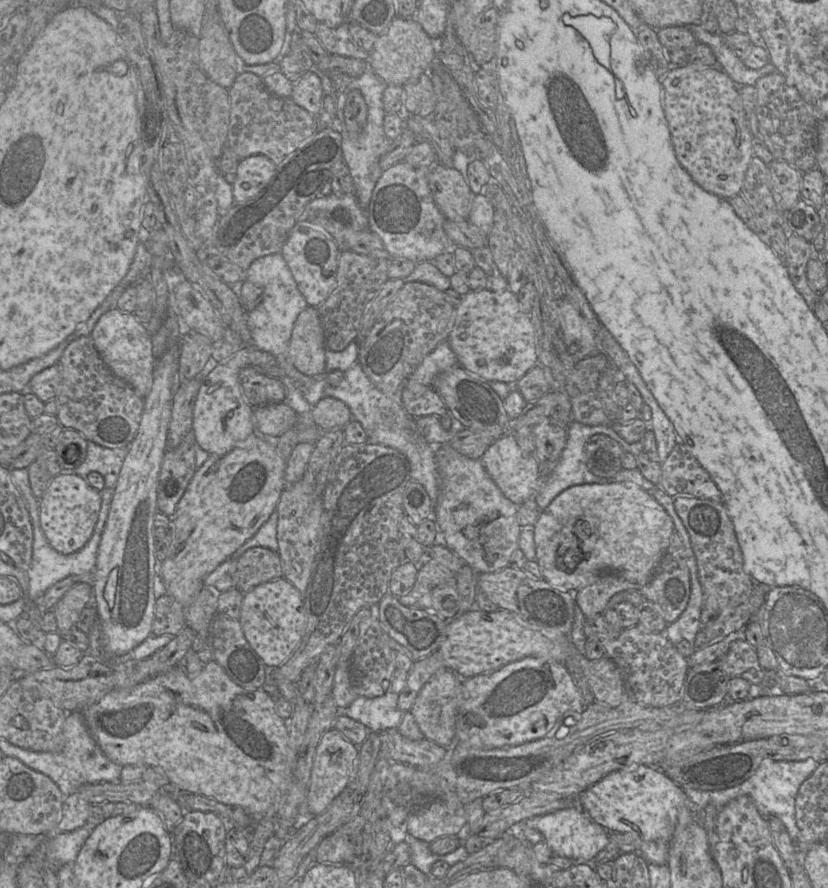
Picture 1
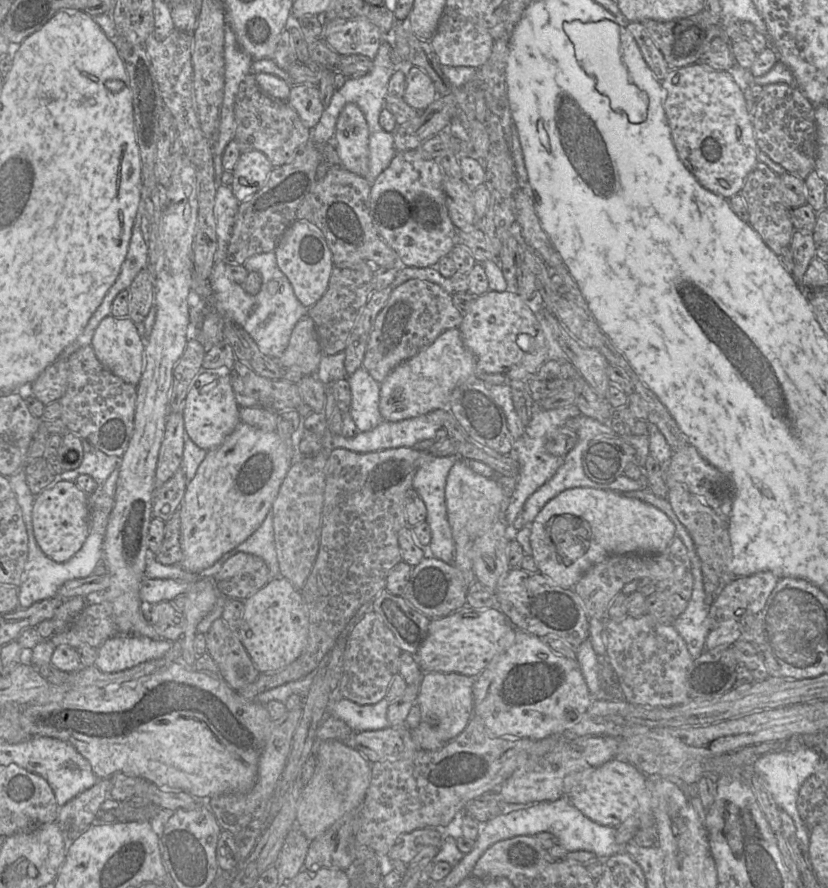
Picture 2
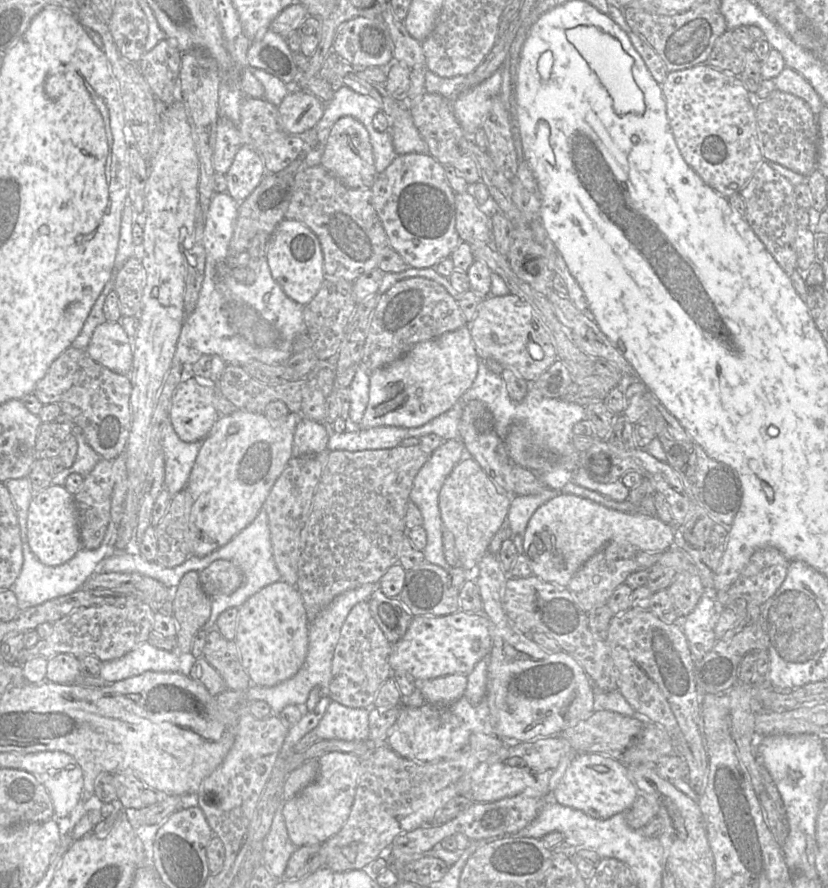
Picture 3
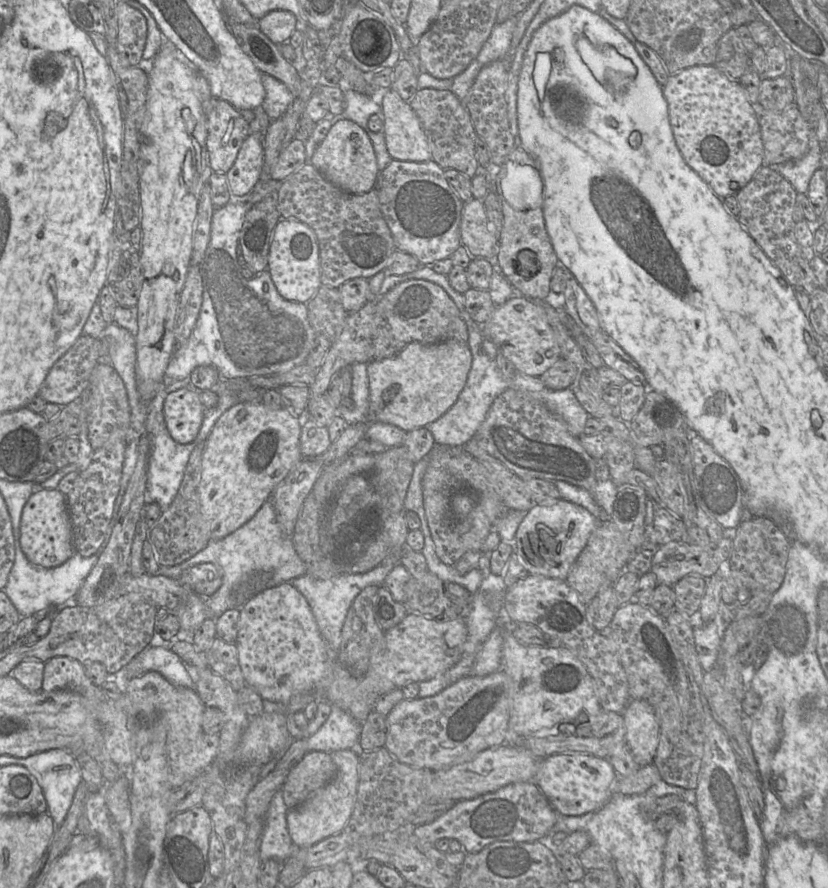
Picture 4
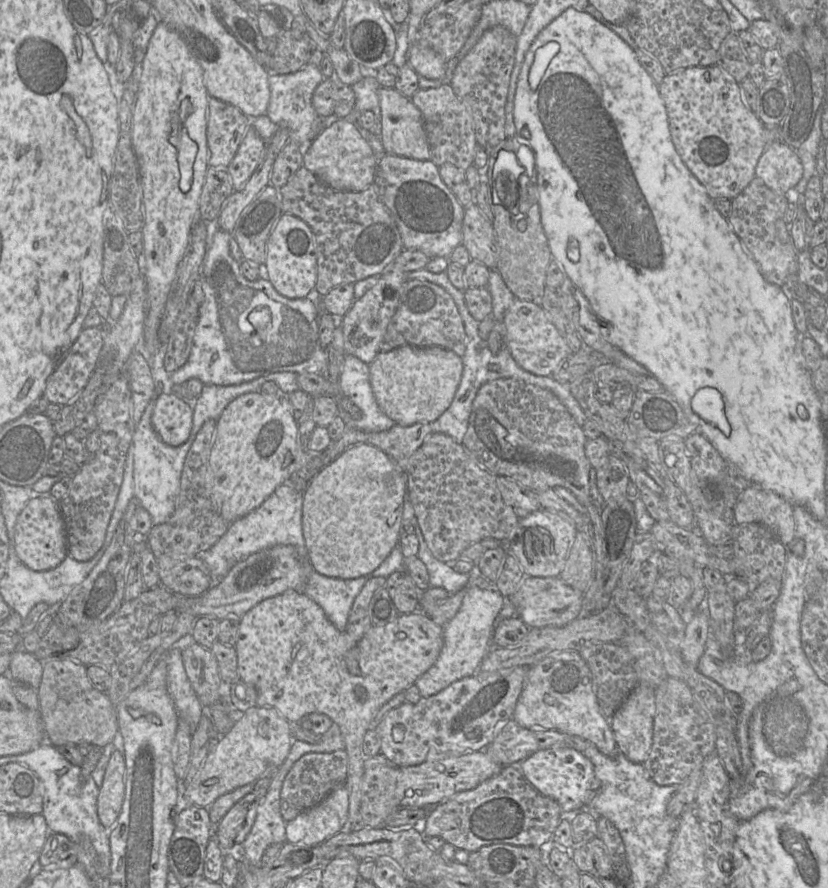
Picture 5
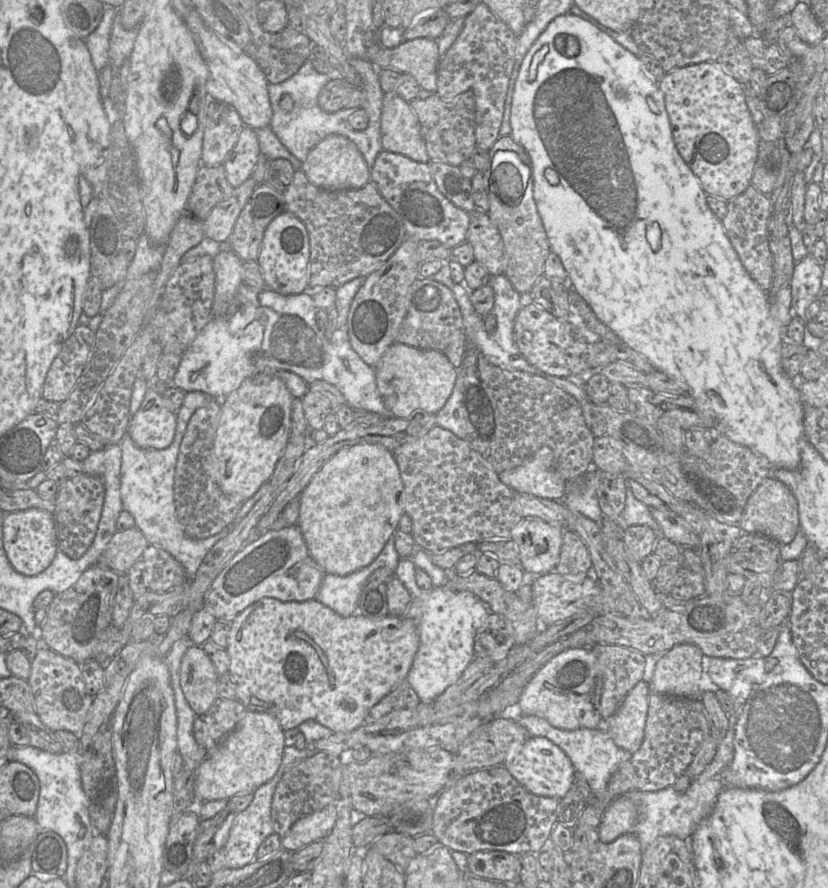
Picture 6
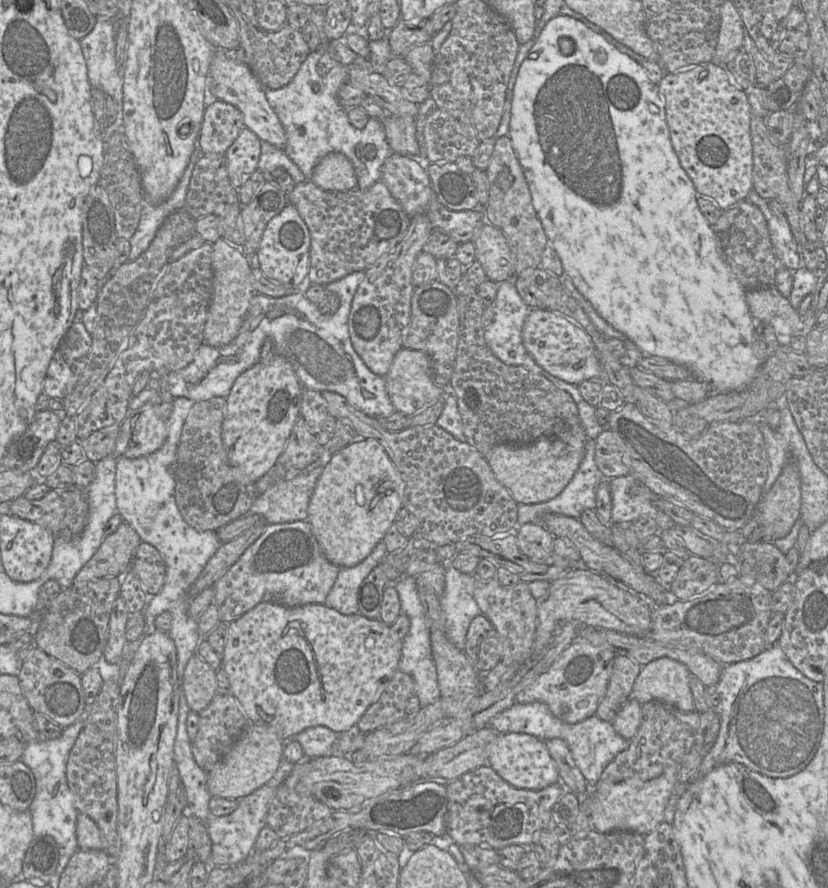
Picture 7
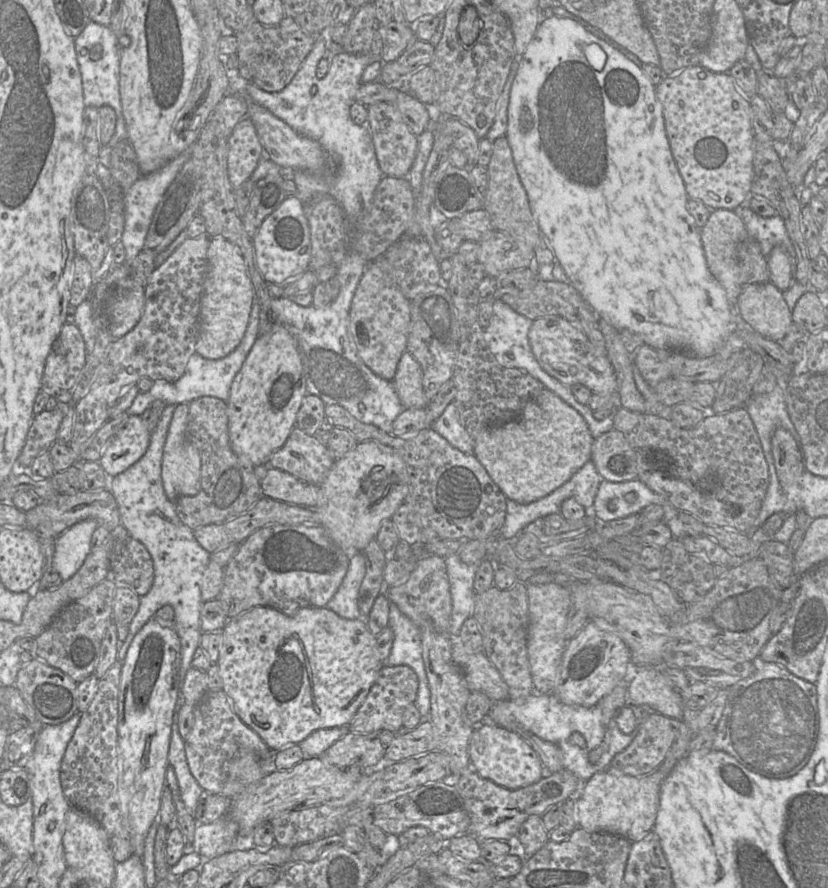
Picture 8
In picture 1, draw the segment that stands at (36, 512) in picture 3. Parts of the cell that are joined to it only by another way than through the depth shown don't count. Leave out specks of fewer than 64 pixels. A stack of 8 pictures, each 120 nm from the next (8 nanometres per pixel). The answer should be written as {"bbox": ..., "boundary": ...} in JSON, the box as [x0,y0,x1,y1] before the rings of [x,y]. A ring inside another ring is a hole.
{"bbox":[39,472,101,555],"boundary":[[[61,472],[53,477],[39,499],[40,525],[49,544],[64,555],[82,549],[94,532],[101,502],[101,491],[94,489],[86,478],[73,472]]]}

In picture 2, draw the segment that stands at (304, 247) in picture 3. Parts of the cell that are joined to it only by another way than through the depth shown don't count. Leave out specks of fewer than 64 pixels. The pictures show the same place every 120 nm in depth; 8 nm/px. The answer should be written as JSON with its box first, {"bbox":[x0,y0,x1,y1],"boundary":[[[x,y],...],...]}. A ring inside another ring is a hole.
{"bbox":[274,221,334,306],"boundary":[[[294,221],[274,250],[277,265],[293,287],[303,306],[313,306],[325,293],[334,267],[329,246],[320,230],[303,221]]]}

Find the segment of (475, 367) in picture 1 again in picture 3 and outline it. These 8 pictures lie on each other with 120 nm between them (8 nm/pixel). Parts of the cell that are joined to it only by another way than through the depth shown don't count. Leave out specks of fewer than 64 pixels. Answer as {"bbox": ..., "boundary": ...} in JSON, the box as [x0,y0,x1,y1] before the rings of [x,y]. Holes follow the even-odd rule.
{"bbox":[468,293,558,382],"boundary":[[[511,293],[505,296],[484,297],[475,318],[468,326],[479,358],[483,360],[492,358],[504,367],[513,368],[528,382],[536,380],[558,359],[556,345],[548,328],[528,302]],[[530,341],[541,347],[543,351],[541,359],[530,356],[528,351]]]}

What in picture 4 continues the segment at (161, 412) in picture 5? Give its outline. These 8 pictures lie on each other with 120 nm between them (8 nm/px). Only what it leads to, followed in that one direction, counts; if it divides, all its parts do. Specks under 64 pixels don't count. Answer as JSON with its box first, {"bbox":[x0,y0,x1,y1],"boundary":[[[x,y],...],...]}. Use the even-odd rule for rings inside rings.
{"bbox":[163,388,205,444],"boundary":[[[188,388],[172,391],[164,400],[163,414],[167,429],[180,444],[188,444],[196,439],[205,412],[199,395]]]}

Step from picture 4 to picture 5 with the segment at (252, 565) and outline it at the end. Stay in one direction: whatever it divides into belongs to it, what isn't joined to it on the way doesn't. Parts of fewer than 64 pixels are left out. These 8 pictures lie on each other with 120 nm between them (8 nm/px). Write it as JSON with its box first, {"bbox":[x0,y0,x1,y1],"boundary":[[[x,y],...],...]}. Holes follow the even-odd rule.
{"bbox":[195,483,308,587],"boundary":[[[284,483],[255,510],[230,523],[226,533],[208,550],[199,552],[195,557],[202,560],[211,572],[211,587],[217,586],[226,577],[231,568],[248,556],[277,545],[290,545],[298,556],[307,561],[308,552],[303,536],[303,492],[297,491],[291,483]]]}

